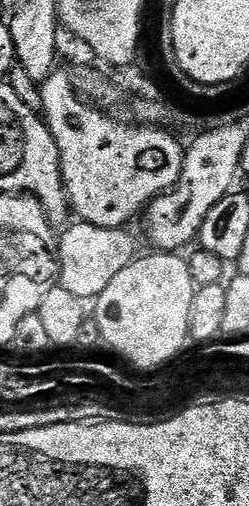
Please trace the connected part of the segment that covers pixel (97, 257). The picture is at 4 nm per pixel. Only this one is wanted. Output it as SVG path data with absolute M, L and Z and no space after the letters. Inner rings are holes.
M77 220L75 224L69 224L63 230L65 233L61 232L58 237L58 281L66 291L70 291L70 295L95 299L100 296L102 291L106 291L106 287L110 287L110 279L114 279L114 275L118 275L118 271L122 271L131 261L136 260L138 256L136 237L132 233L127 233L129 230L124 227L119 229L94 227L82 220Z

